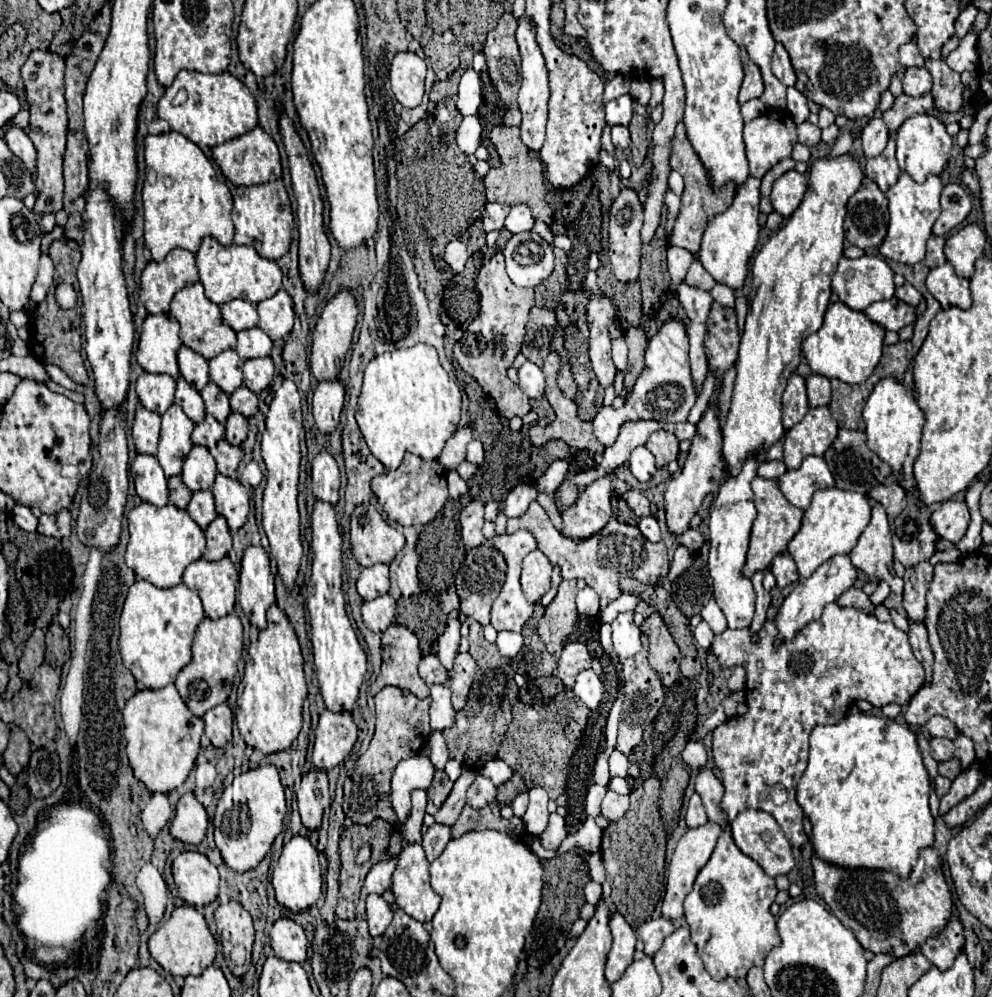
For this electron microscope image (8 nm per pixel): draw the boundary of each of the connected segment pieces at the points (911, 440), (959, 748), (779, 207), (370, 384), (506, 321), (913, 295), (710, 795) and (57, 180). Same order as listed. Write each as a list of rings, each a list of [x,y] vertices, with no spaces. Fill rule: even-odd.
[[[884,378],[874,392],[870,394],[866,406],[864,406],[864,422],[866,422],[866,434],[868,434],[868,448],[880,456],[892,470],[894,476],[900,478],[900,486],[904,492],[916,492],[916,480],[912,474],[912,464],[916,456],[920,454],[920,436],[922,436],[922,424],[924,414],[916,404],[914,390],[910,386],[904,386],[904,382],[894,378]]]
[[[958,734],[954,738],[954,748],[956,748],[956,758],[962,762],[962,768],[968,768],[974,762],[974,758],[976,758],[972,738],[968,738],[964,734]]]
[[[796,170],[782,174],[774,182],[772,194],[770,194],[770,202],[772,202],[774,212],[788,218],[800,206],[804,194],[806,194],[806,188],[808,188],[806,178],[802,174],[798,174]]]
[[[416,344],[406,350],[384,352],[366,366],[356,422],[370,452],[386,470],[396,470],[402,464],[404,452],[426,460],[440,456],[446,440],[460,422],[460,404],[460,388],[442,368],[436,350],[426,344]]]
[[[496,252],[488,262],[482,264],[476,276],[476,288],[480,292],[480,314],[466,328],[462,338],[464,356],[456,356],[456,360],[462,370],[474,376],[484,392],[496,400],[496,406],[504,418],[510,420],[514,416],[524,416],[530,412],[530,398],[506,376],[506,370],[520,354],[528,312],[534,306],[534,288],[518,288],[512,284],[504,268],[502,252]]]
[[[904,284],[904,286],[896,288],[896,296],[898,296],[902,302],[910,304],[910,306],[916,306],[916,304],[920,302],[920,298],[922,298],[922,294],[920,294],[914,286],[910,286],[910,284]]]
[[[700,770],[696,780],[696,794],[702,798],[708,820],[722,826],[722,834],[710,860],[698,872],[694,890],[684,900],[684,916],[690,926],[692,940],[704,960],[706,972],[716,980],[728,976],[746,978],[746,972],[752,966],[762,966],[768,952],[780,944],[776,918],[770,914],[770,904],[774,902],[778,890],[774,886],[774,878],[768,876],[734,844],[726,812],[720,806],[724,786],[710,770]]]
[[[32,50],[28,60],[22,66],[22,80],[26,88],[26,100],[30,110],[30,132],[28,138],[36,146],[38,152],[38,176],[36,184],[36,214],[58,212],[62,208],[62,156],[66,150],[66,130],[68,130],[68,114],[64,100],[64,58],[50,50]]]

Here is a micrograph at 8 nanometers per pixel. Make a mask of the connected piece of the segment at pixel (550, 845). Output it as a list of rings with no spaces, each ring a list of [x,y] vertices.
[[[550,814],[550,822],[548,822],[546,830],[540,834],[540,844],[548,850],[556,850],[564,838],[566,838],[564,818],[558,814]]]

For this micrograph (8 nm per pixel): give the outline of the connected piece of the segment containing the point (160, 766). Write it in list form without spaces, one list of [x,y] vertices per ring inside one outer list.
[[[174,684],[162,690],[138,690],[124,708],[124,736],[126,736],[126,756],[134,776],[150,790],[168,794],[180,788],[190,770],[194,768],[200,738],[204,734],[204,722],[196,718],[176,692]]]

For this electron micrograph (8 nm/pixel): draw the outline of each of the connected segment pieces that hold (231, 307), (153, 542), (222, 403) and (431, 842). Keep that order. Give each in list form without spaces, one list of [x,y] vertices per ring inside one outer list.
[[[236,298],[236,300],[232,300],[232,302],[226,302],[226,304],[222,306],[222,318],[224,318],[224,322],[226,322],[234,332],[254,328],[254,326],[258,324],[256,304],[248,302],[248,300],[242,300],[242,298]]]
[[[142,502],[128,514],[130,540],[126,546],[126,564],[138,578],[148,580],[156,588],[172,588],[182,582],[182,574],[188,564],[202,558],[206,538],[202,528],[190,518],[186,510],[178,510],[172,504],[162,508]]]
[[[212,382],[206,384],[206,388],[200,392],[204,404],[206,404],[206,414],[214,416],[216,420],[220,420],[222,424],[226,422],[228,414],[230,414],[230,404],[228,404],[228,396]]]
[[[434,824],[428,828],[428,832],[422,836],[422,846],[424,846],[424,852],[428,856],[428,860],[436,860],[446,844],[450,842],[452,838],[452,832],[450,832],[450,826],[444,826],[444,824]]]

